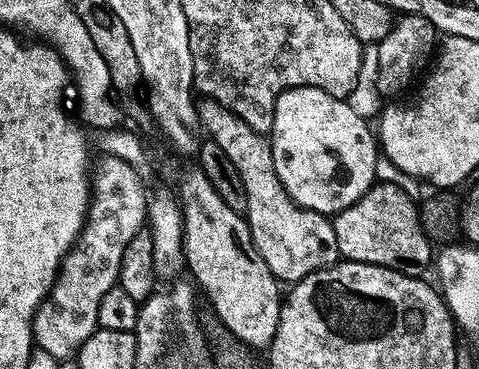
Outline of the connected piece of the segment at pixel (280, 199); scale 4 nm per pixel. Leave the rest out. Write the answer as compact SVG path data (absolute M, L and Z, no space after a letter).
M201 99L198 111L201 129L205 133L208 131L207 139L222 146L230 162L234 162L242 178L242 186L246 186L246 219L254 246L258 246L258 254L262 254L277 281L295 282L337 263L341 255L332 220L321 212L303 208L292 201L274 170L269 137L255 132L246 122L242 122L242 118L238 118L238 114L216 100Z

